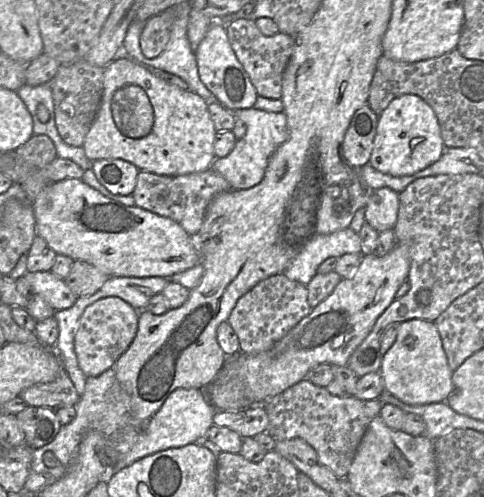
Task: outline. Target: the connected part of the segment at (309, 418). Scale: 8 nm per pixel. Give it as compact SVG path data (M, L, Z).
M305 378L262 405L269 419L268 434L277 441L303 439L315 449L320 462L341 479L346 478L363 436L383 404L379 398L360 400L355 396L334 396L325 387Z

